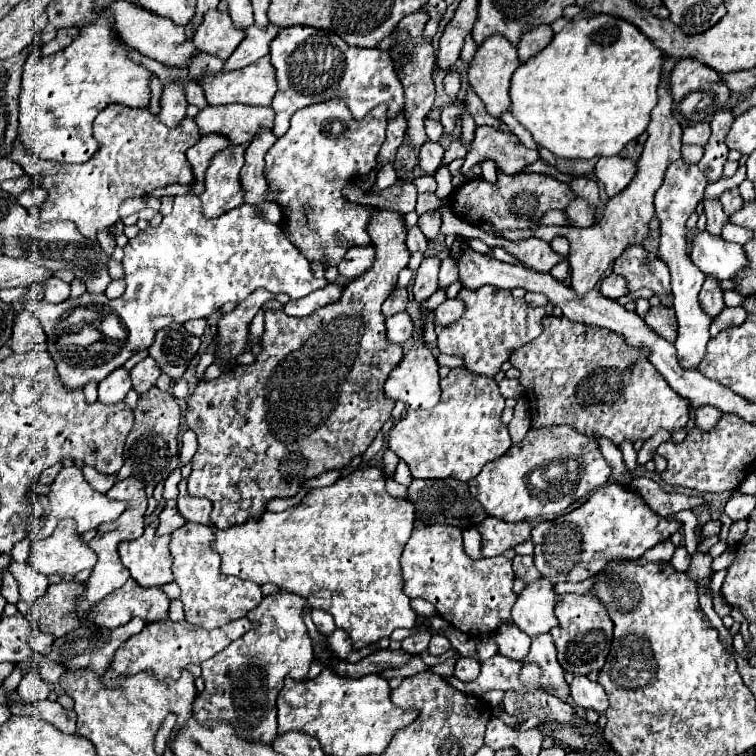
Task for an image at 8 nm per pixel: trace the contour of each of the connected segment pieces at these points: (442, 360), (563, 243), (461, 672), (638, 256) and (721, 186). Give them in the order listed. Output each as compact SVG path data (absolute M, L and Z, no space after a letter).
M440 353L437 357L437 361L440 364L440 366L447 366L450 369L460 367L466 369L466 366L464 364L464 361L457 356L451 356L444 353Z
M555 237L555 239L551 241L551 249L553 249L557 255L561 255L563 261L569 259L569 241L567 241L565 237Z
M461 657L457 661L457 665L455 665L453 677L457 677L459 681L465 681L465 683L475 681L477 679L477 673L479 673L479 667L481 665L479 665L477 659L473 659L473 657Z
M631 245L631 249L627 247L613 263L613 271L627 279L631 293L647 287L661 299L663 305L673 303L667 265L655 253L645 251L643 245Z
M740 165L734 176L730 178L722 177L714 183L709 183L705 188L703 199L718 199L722 193L738 187L746 178L746 166Z

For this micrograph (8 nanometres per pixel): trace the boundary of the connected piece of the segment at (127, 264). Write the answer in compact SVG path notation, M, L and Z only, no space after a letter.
M177 195L175 205L171 215L163 217L159 227L147 227L141 231L137 237L129 239L125 245L125 257L123 257L123 267L125 267L125 283L127 289L119 299L107 299L103 293L85 293L81 299L77 299L77 305L85 307L97 307L97 309L107 309L105 313L117 313L121 319L123 327L127 329L127 339L119 347L105 347L101 351L95 349L83 349L83 347L67 347L65 349L65 337L53 335L53 305L51 303L33 303L29 309L37 315L41 327L47 333L47 343L49 343L49 355L53 357L57 371L61 375L61 381L69 389L81 389L87 381L95 379L101 381L112 371L119 369L133 353L139 349L147 349L153 343L155 333L169 323L185 323L189 319L197 317L209 317L213 311L221 309L229 301L243 301L249 293L257 289L267 289L271 293L287 293L291 299L301 299L323 285L327 285L325 278L317 279L311 273L309 261L293 247L293 243L285 237L279 225L265 221L261 213L253 209L253 205L241 205L237 209L231 209L223 213L221 217L209 219L203 215L201 209L201 199L193 195Z

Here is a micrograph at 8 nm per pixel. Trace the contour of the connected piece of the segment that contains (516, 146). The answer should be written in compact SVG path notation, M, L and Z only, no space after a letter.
M477 127L475 141L471 145L471 153L465 157L463 175L475 165L483 161L495 161L497 171L505 175L517 175L527 165L539 159L537 149L527 149L513 133L499 131L493 127Z

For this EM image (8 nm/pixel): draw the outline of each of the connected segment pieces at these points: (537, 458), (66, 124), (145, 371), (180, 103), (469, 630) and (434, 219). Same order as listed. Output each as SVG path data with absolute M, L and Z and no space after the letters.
M569 425L529 429L521 443L473 477L467 485L471 495L493 517L509 523L531 521L539 515L559 515L597 487L609 483L611 465L603 459L597 443Z
M109 11L99 13L99 17L83 25L79 29L79 35L73 39L69 47L63 51L41 57L41 59L29 59L23 67L23 81L21 81L21 95L19 95L19 139L27 147L27 151L33 151L33 143L37 145L35 155L39 159L59 161L59 163L85 163L89 161L95 151L99 149L99 143L93 139L91 125L93 119L111 103L135 107L135 109L147 109L151 101L151 81L153 73L145 69L143 65L135 63L129 57L127 45L119 39L119 35L113 29L113 15Z
M151 357L143 359L141 363L137 363L137 365L131 369L133 389L135 389L137 393L147 393L147 391L155 385L155 381L157 381L159 375L161 375L161 371L157 369L157 363L155 363Z
M169 83L163 89L163 97L161 97L161 113L159 119L167 125L167 127L177 127L183 119L185 119L185 95L183 95L183 85L181 83Z
M427 525L417 529L401 555L403 593L407 597L421 597L435 605L437 613L459 631L475 637L481 633L495 633L497 627L511 621L511 607L517 599L513 593L511 561L503 555L493 559L473 561L463 551L461 529L451 525Z
M439 211L423 213L419 217L419 227L427 239L435 239L439 235L439 227L441 227L441 213Z

